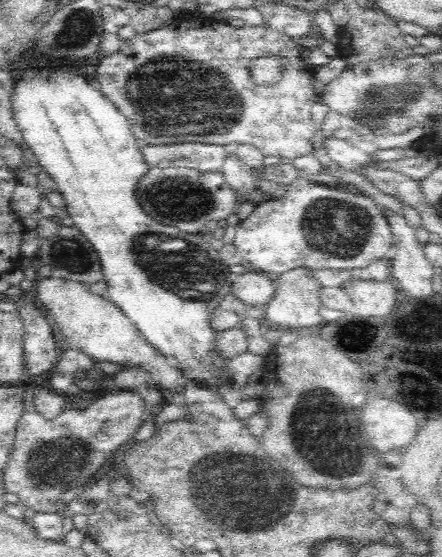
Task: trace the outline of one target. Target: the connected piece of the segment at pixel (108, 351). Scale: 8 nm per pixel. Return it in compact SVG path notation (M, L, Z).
M47 276L41 280L35 281L31 290L37 303L46 312L49 318L54 320L59 326L58 336L64 339L66 347L81 350L81 352L91 356L99 362L107 361L113 364L119 364L122 367L141 366L147 370L152 380L166 394L184 394L182 392L186 377L183 372L175 367L165 355L158 352L147 340L143 339L143 335L139 329L129 320L129 317L106 296L102 297L89 291L87 285L75 280L65 280L57 276Z

